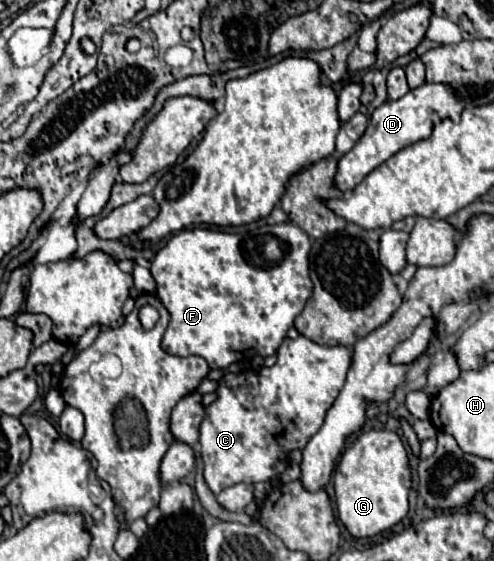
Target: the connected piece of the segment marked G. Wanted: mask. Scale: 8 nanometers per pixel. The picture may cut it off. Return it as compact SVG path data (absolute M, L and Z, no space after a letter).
M386 429L364 431L342 453L334 471L338 517L352 537L374 537L392 529L408 515L410 485L412 471L402 439L394 431Z

